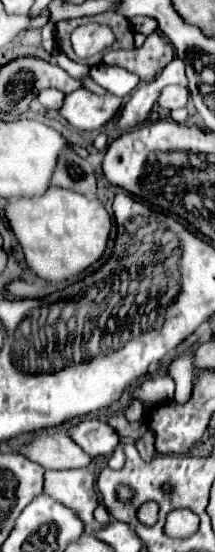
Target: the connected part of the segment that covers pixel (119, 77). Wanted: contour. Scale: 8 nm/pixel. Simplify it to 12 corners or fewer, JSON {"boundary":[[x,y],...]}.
{"boundary":[[103,63],[90,70],[98,86],[126,98],[140,78]]}

